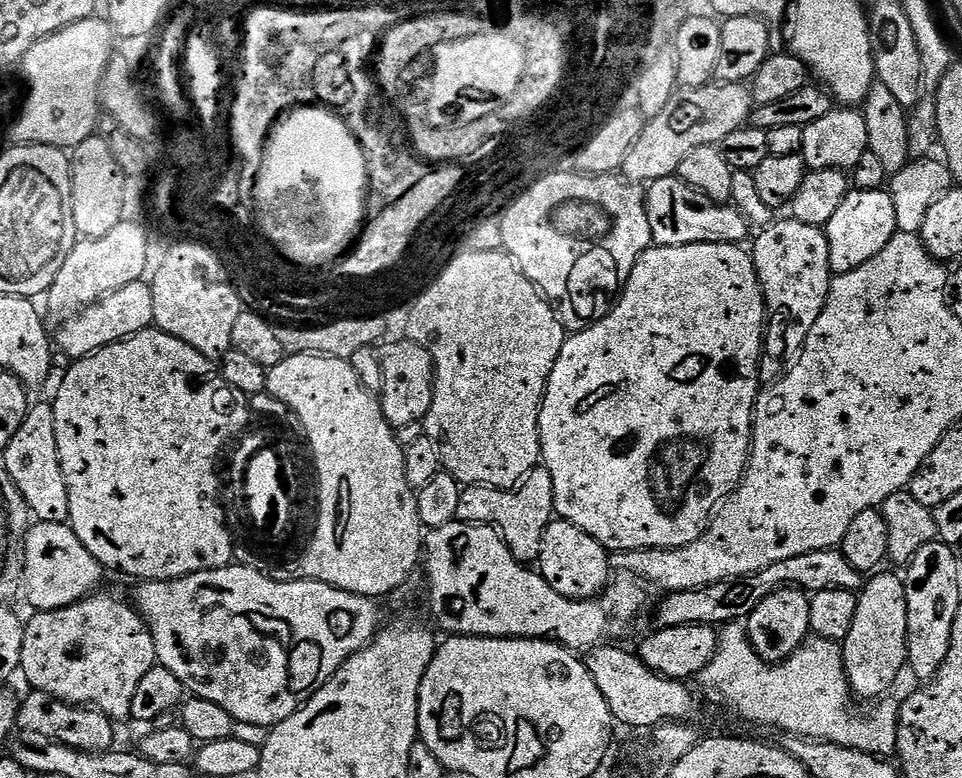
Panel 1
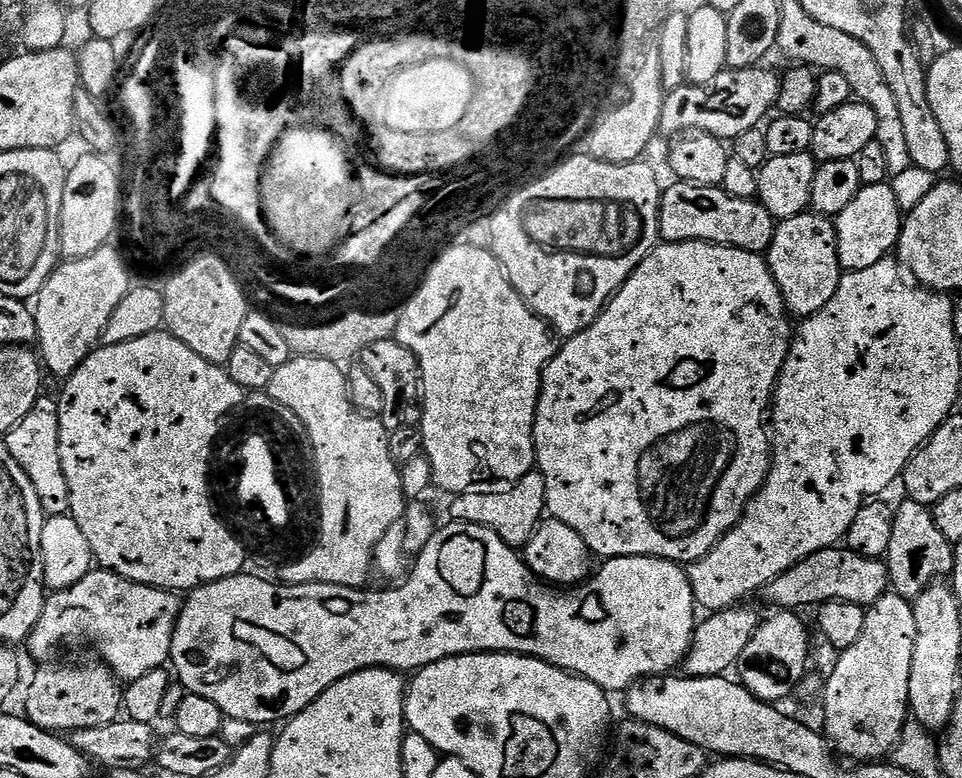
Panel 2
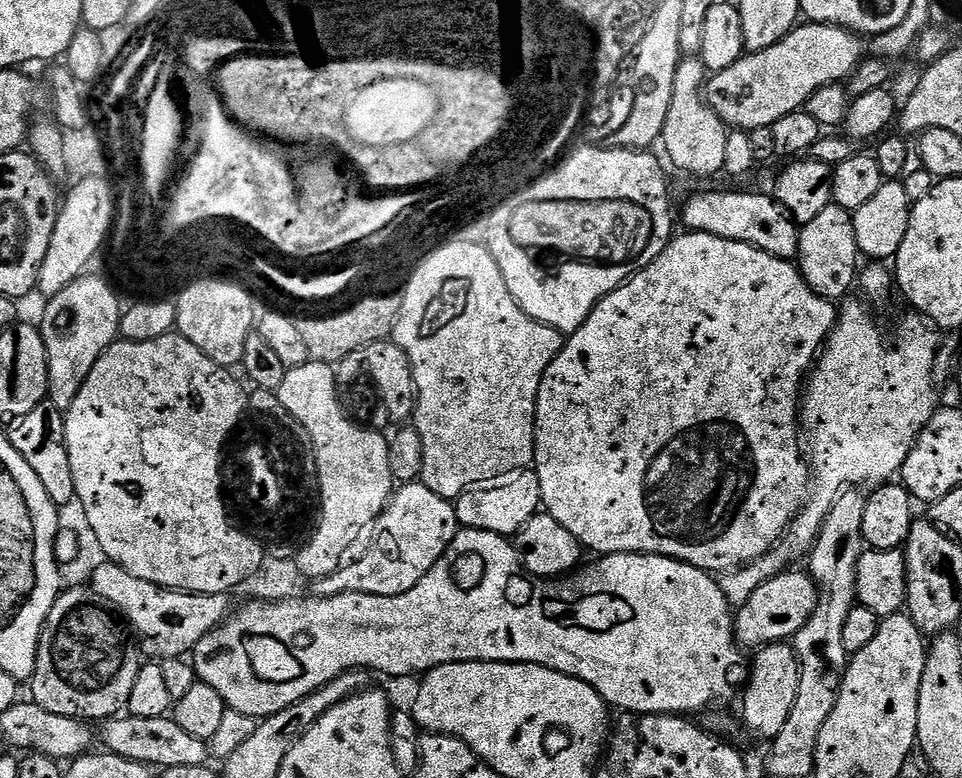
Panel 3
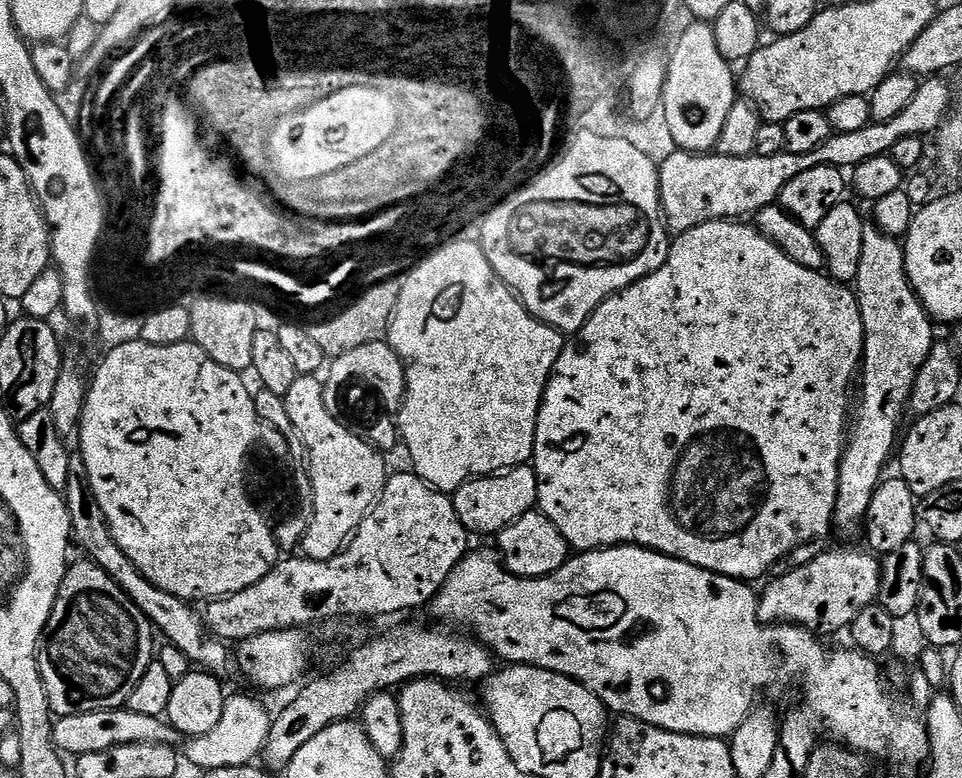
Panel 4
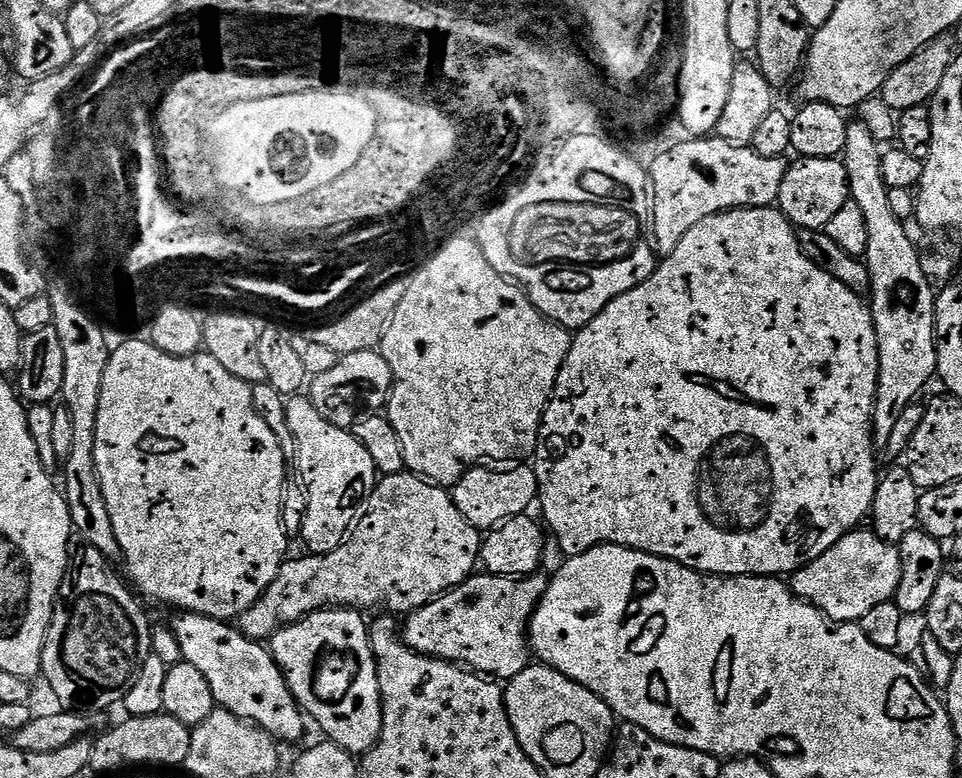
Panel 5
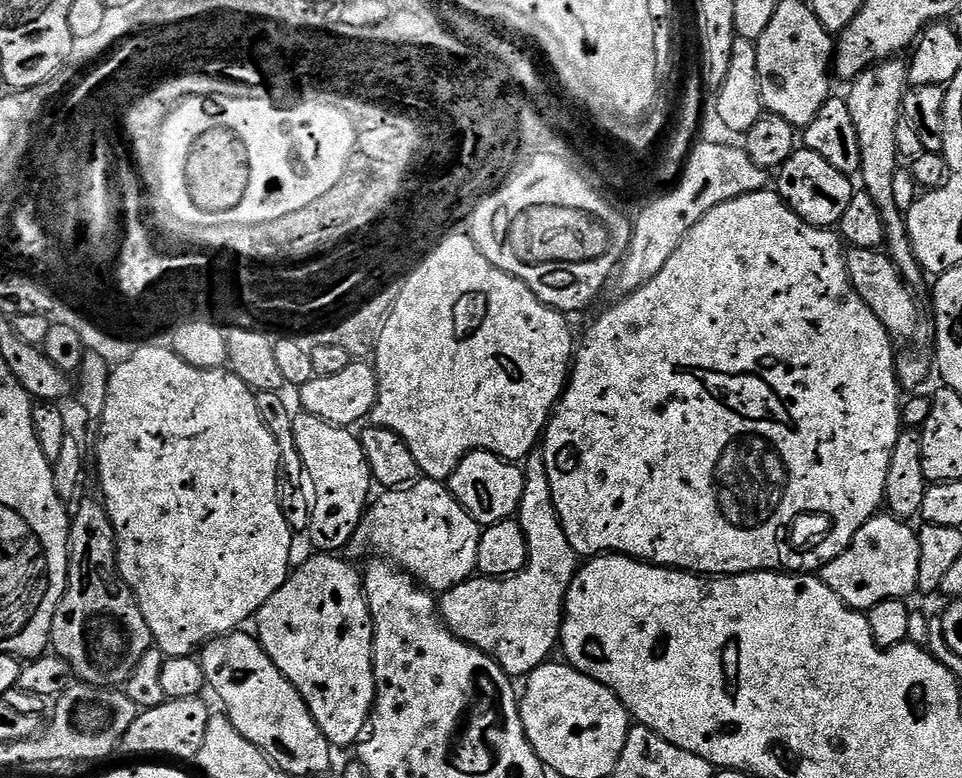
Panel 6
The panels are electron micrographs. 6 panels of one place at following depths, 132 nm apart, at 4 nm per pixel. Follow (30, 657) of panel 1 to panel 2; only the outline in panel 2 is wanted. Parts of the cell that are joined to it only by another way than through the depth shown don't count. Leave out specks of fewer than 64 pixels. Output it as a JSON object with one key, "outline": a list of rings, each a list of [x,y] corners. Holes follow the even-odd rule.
{"outline":[[[93,570],[86,574],[74,586],[53,591],[45,599],[44,609],[26,641],[26,649],[36,662],[48,662],[53,659],[56,648],[67,644],[93,644],[103,663],[111,668],[116,679],[131,682],[150,674],[150,670],[164,668],[172,655],[172,635],[176,629],[176,619],[180,616],[182,600],[175,592],[162,588],[151,588],[133,580],[127,580],[107,570]]]}

